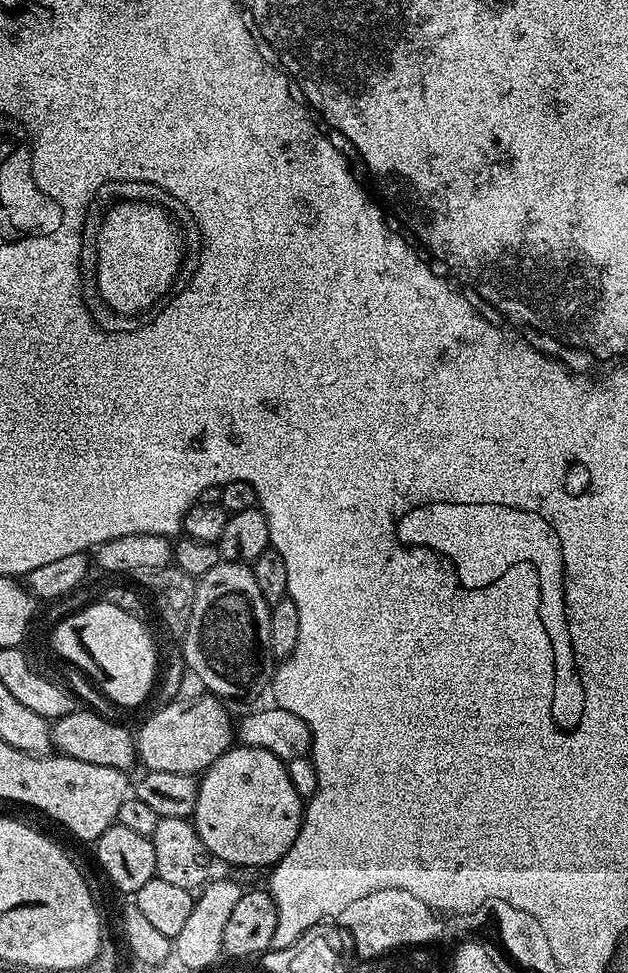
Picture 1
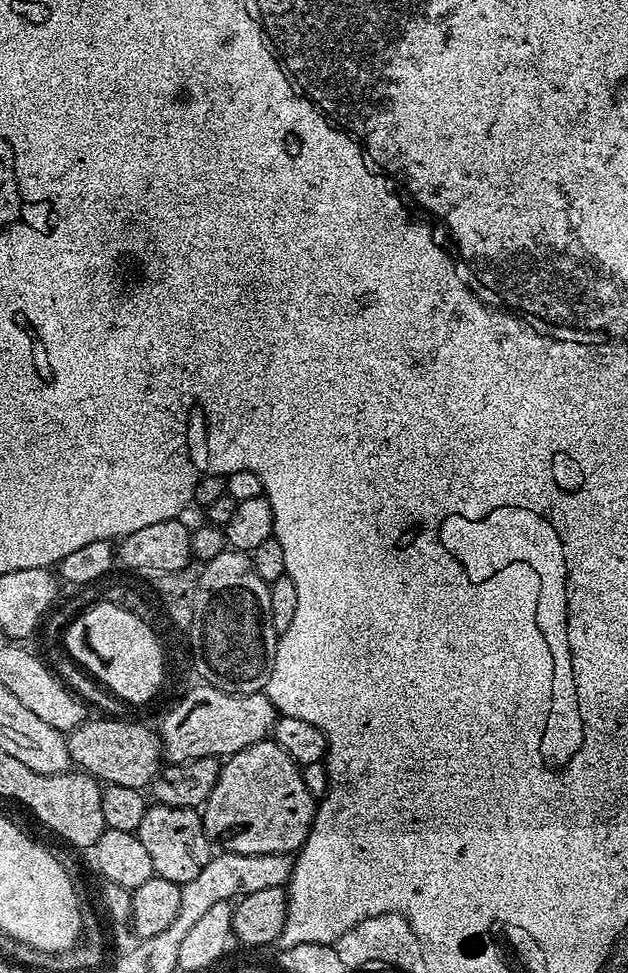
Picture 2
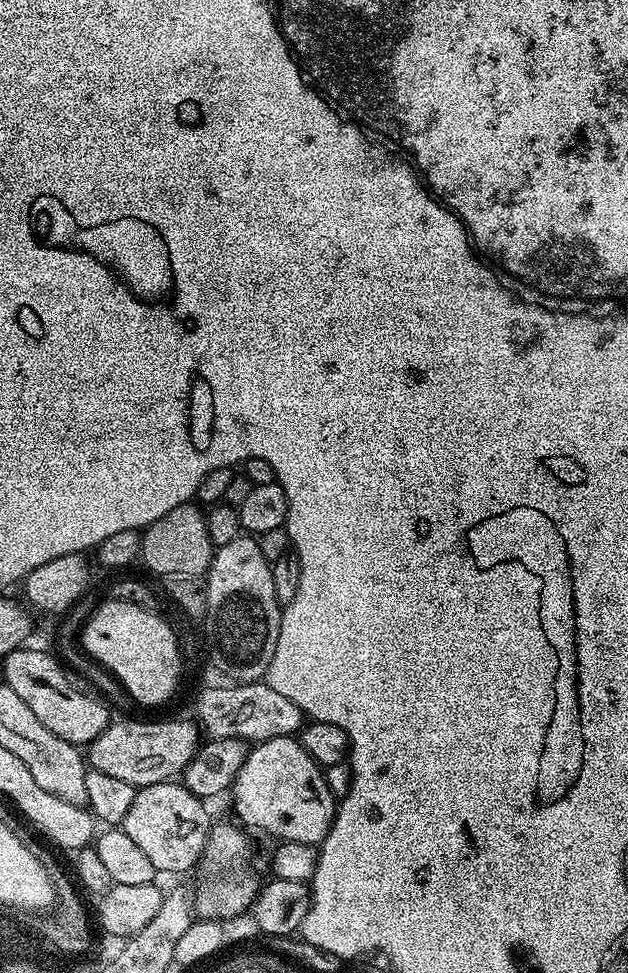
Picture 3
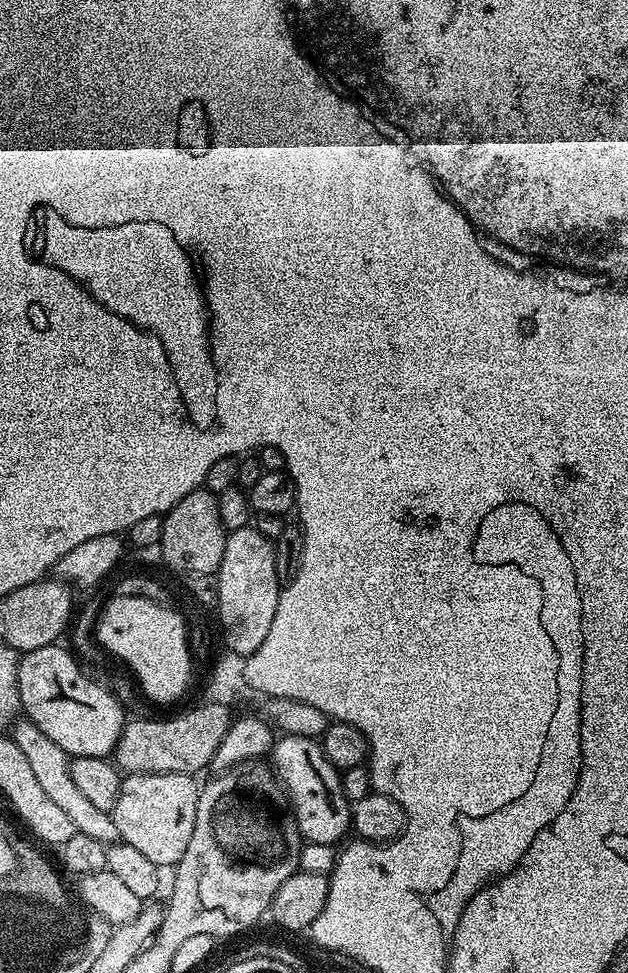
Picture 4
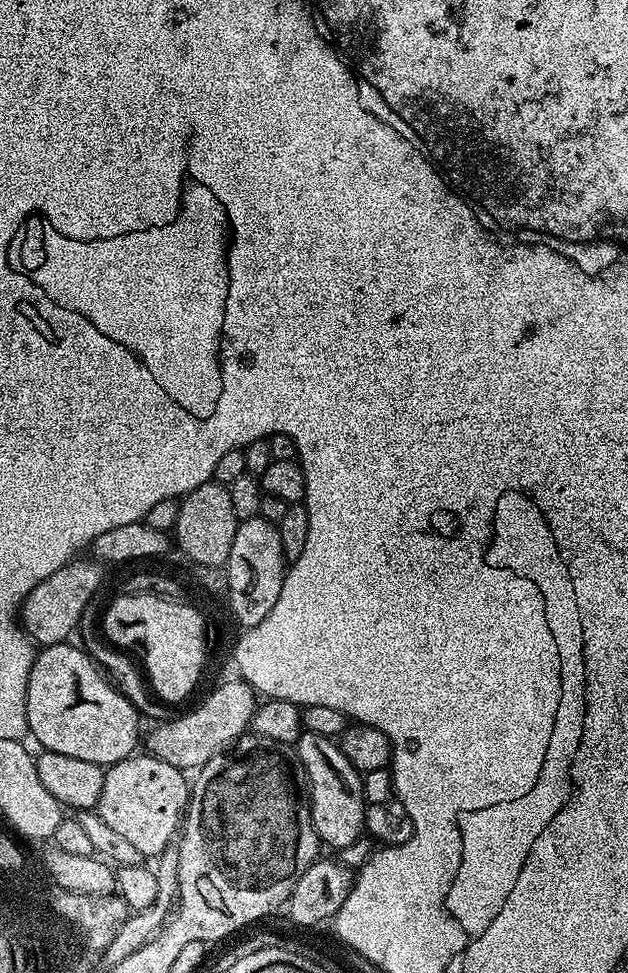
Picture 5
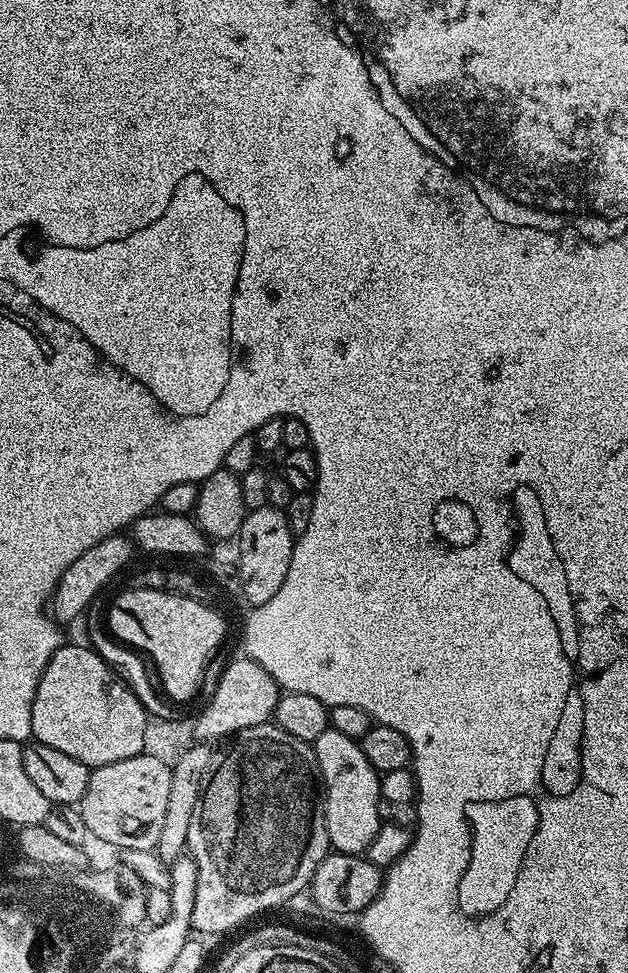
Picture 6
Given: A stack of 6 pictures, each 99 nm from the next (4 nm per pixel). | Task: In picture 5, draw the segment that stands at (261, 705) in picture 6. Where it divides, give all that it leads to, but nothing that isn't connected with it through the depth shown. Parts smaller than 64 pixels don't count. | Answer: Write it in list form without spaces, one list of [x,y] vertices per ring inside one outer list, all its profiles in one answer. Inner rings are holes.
[[[239,678],[228,680],[185,716],[157,723],[148,740],[147,751],[162,762],[170,762],[170,766],[175,768],[199,770],[206,762],[210,762],[210,758],[225,755],[249,731],[257,703],[257,693],[253,692],[249,684]]]

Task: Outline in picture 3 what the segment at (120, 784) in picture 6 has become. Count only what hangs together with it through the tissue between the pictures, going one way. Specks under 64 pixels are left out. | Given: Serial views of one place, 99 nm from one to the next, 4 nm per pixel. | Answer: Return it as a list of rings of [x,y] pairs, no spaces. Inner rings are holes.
[[[164,780],[161,784],[151,784],[145,788],[136,789],[136,797],[129,813],[126,814],[122,831],[146,853],[146,858],[154,862],[157,873],[188,872],[196,863],[201,863],[208,846],[210,819],[208,820],[209,805],[199,800],[190,790],[184,788],[183,783]]]

